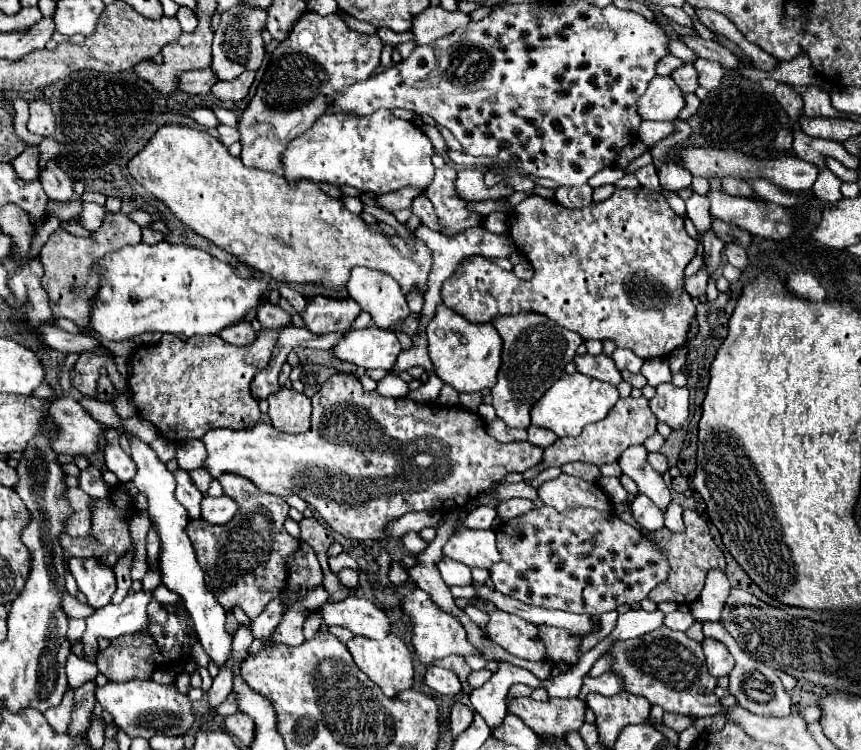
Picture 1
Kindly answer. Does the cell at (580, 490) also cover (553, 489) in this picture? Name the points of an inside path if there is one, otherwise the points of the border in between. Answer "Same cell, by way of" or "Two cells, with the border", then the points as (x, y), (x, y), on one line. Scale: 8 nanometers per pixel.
Same cell, by way of (566, 492)

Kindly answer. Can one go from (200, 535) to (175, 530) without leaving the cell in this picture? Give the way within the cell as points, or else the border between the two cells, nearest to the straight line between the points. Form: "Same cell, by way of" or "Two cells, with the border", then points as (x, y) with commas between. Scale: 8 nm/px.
Two cells, with the border (190, 519), (186, 530), (193, 543), (198, 563), (205, 571), (206, 587), (210, 589)

